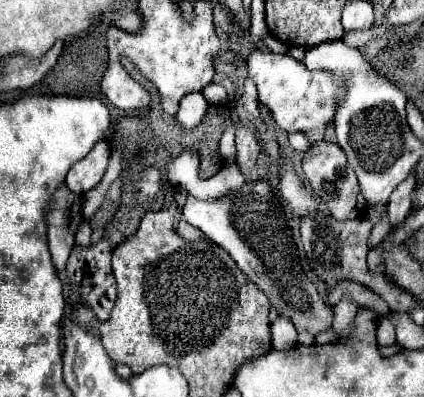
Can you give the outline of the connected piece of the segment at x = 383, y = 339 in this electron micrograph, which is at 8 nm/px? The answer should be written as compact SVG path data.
M385 317L385 319L379 321L377 343L379 345L393 345L395 343L395 327L393 327L393 321L389 317Z

